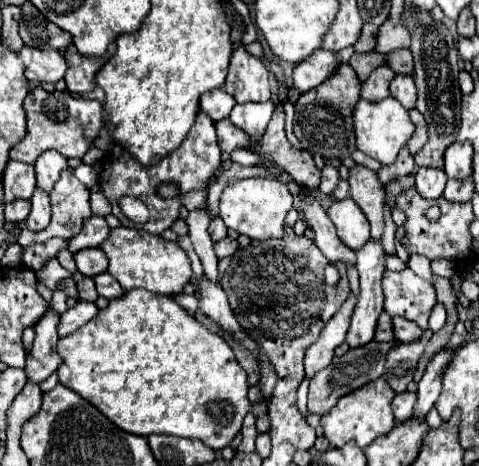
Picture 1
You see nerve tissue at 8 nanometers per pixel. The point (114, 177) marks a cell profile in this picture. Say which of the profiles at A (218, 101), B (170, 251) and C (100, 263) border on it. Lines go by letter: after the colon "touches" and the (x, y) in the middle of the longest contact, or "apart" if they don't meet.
A: touches (207, 116)
B: touches (140, 229)
C: apart

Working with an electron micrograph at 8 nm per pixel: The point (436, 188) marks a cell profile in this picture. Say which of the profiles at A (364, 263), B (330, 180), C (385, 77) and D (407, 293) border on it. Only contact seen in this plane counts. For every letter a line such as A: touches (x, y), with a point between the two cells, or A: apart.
A: apart
B: apart
C: apart
D: apart

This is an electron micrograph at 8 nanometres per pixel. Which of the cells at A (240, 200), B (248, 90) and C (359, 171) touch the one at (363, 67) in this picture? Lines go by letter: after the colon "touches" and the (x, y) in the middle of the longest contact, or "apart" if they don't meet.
A: apart
B: apart
C: apart

